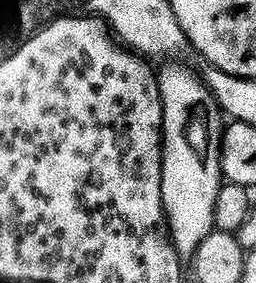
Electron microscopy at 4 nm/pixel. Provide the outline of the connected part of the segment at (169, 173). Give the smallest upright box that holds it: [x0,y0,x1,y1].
[159,65,222,258]

